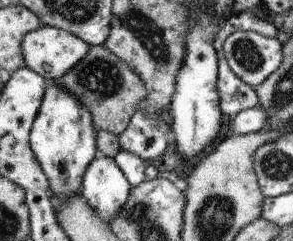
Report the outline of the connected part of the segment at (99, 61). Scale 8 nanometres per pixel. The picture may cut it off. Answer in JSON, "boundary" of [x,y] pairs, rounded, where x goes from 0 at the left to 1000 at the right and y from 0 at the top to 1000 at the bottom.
{"boundary":[[[355,187],[311,191],[297,228],[191,336],[225,357],[311,461],[328,544],[372,544],[399,564],[430,544],[502,402],[498,353],[474,307]]]}

